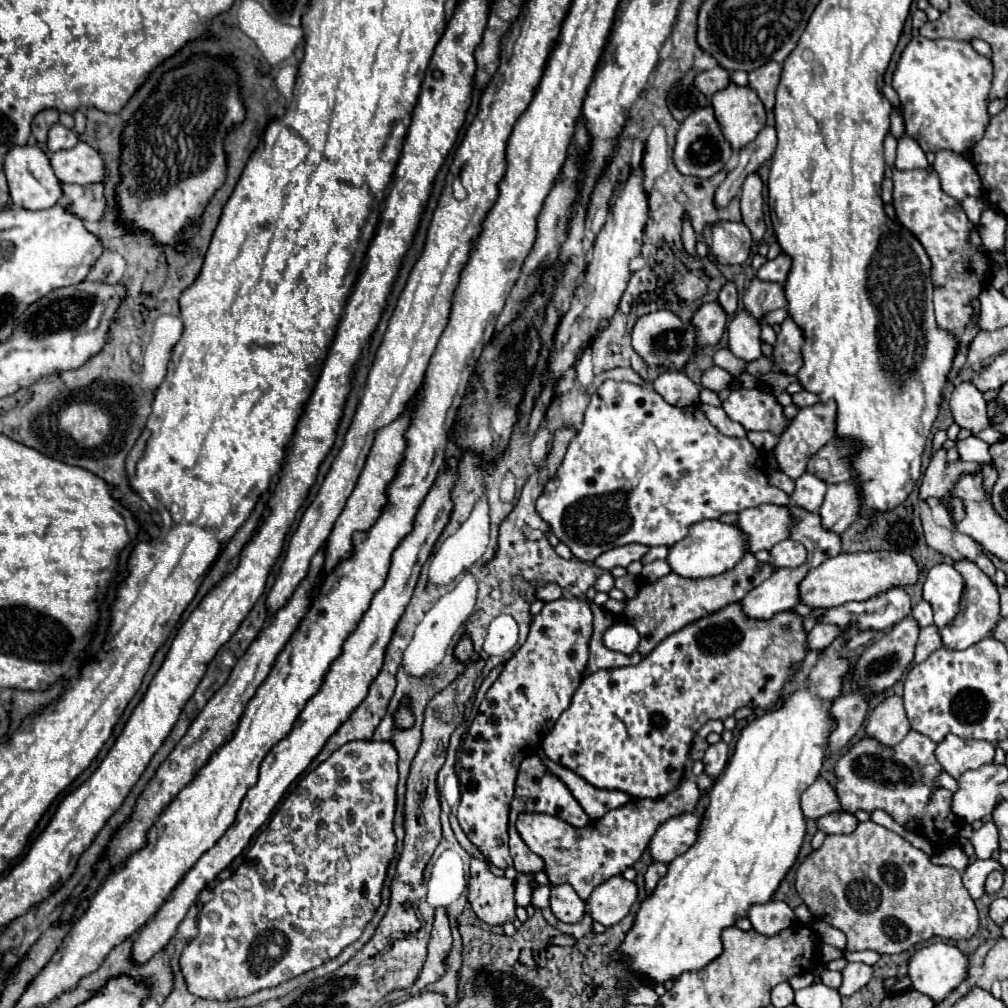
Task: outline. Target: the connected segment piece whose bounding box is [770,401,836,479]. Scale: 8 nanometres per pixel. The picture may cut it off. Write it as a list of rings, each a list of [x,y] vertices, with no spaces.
[[[816,403],[810,407],[804,407],[798,411],[798,415],[792,419],[792,425],[780,435],[780,441],[774,449],[770,449],[770,457],[776,461],[778,469],[786,473],[790,479],[798,479],[806,471],[808,459],[822,449],[830,439],[836,435],[836,403]]]

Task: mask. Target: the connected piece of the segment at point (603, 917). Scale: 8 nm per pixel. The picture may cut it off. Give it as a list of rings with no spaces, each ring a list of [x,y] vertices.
[[[616,875],[606,883],[598,885],[586,905],[594,921],[610,927],[630,913],[636,899],[638,899],[638,885],[634,881],[624,879],[622,875]]]

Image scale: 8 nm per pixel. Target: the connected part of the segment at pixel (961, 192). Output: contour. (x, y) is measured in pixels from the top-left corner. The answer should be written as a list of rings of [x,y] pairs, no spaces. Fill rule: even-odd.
[[[942,149],[936,153],[932,167],[938,171],[942,189],[950,197],[962,201],[968,195],[982,195],[982,183],[968,157],[950,149]]]

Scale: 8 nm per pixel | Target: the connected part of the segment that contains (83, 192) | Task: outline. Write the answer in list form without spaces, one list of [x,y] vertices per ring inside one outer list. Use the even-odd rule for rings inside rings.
[[[64,185],[64,199],[70,201],[70,211],[84,221],[98,223],[106,215],[106,195],[104,185]]]

